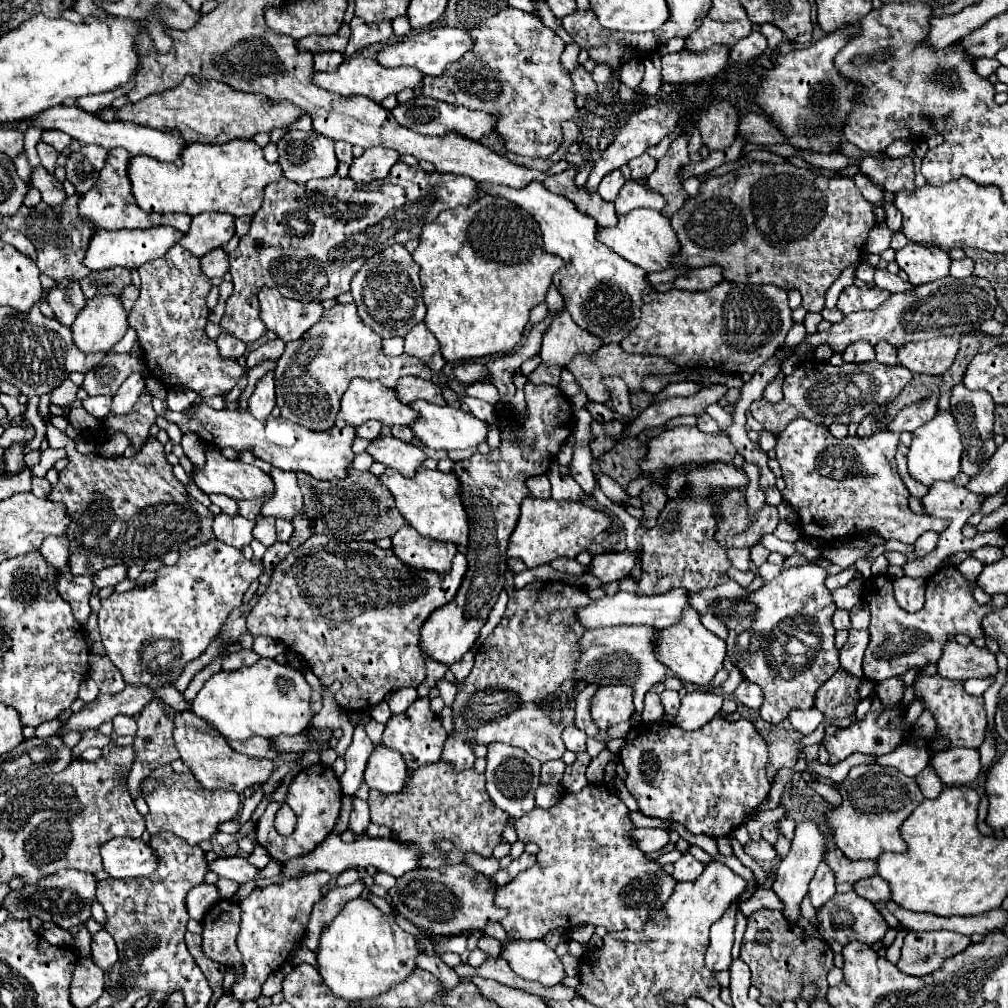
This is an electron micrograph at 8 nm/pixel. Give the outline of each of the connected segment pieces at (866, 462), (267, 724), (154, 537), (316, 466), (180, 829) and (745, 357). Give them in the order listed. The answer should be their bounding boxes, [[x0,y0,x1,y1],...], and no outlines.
[[777,418,950,544],[191,658,315,740],[49,438,215,574],[163,404,355,480],[141,766,239,844],[619,282,793,374]]

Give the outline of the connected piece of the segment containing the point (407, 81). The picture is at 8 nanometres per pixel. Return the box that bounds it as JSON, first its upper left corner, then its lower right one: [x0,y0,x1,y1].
[313,56,423,104]

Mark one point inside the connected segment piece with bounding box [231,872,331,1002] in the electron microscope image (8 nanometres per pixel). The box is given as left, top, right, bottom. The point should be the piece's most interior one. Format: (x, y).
(273, 919)

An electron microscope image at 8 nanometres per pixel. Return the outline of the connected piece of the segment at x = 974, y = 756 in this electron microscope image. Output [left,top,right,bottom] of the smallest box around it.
[929,748,979,786]

